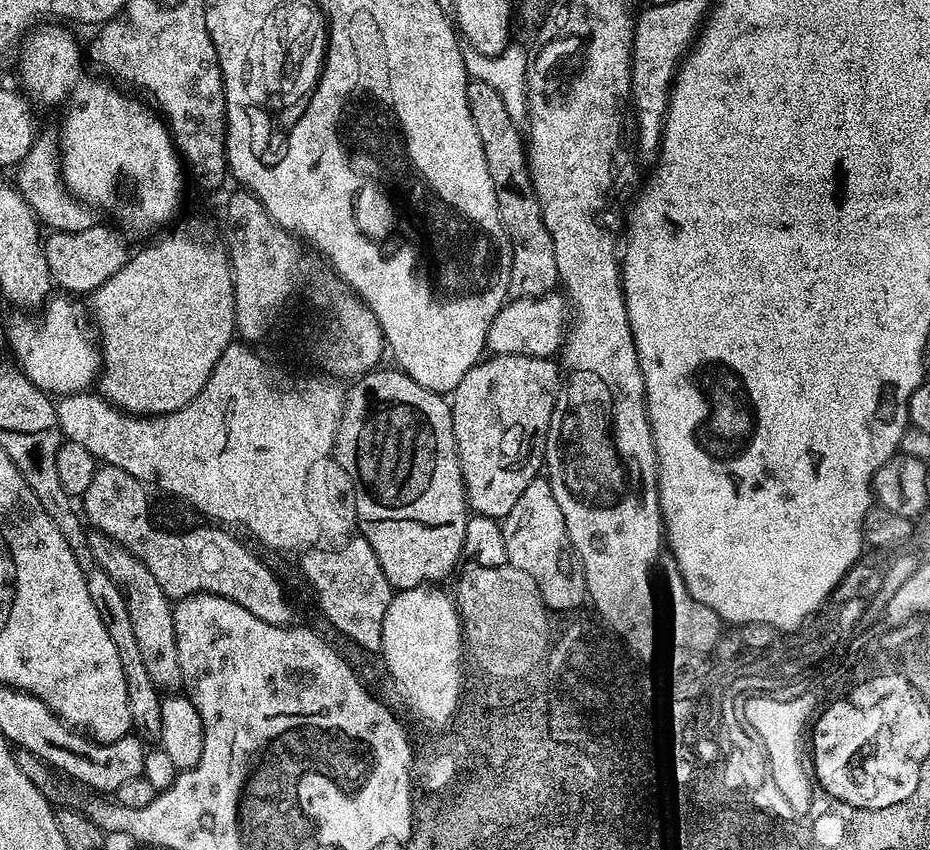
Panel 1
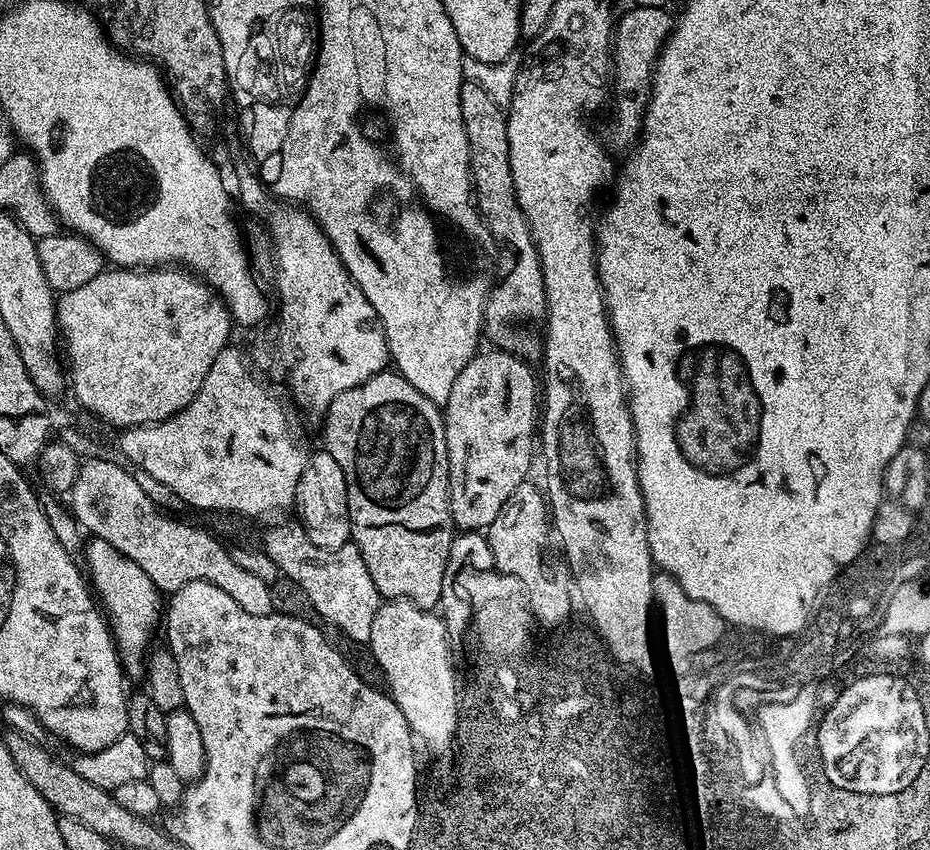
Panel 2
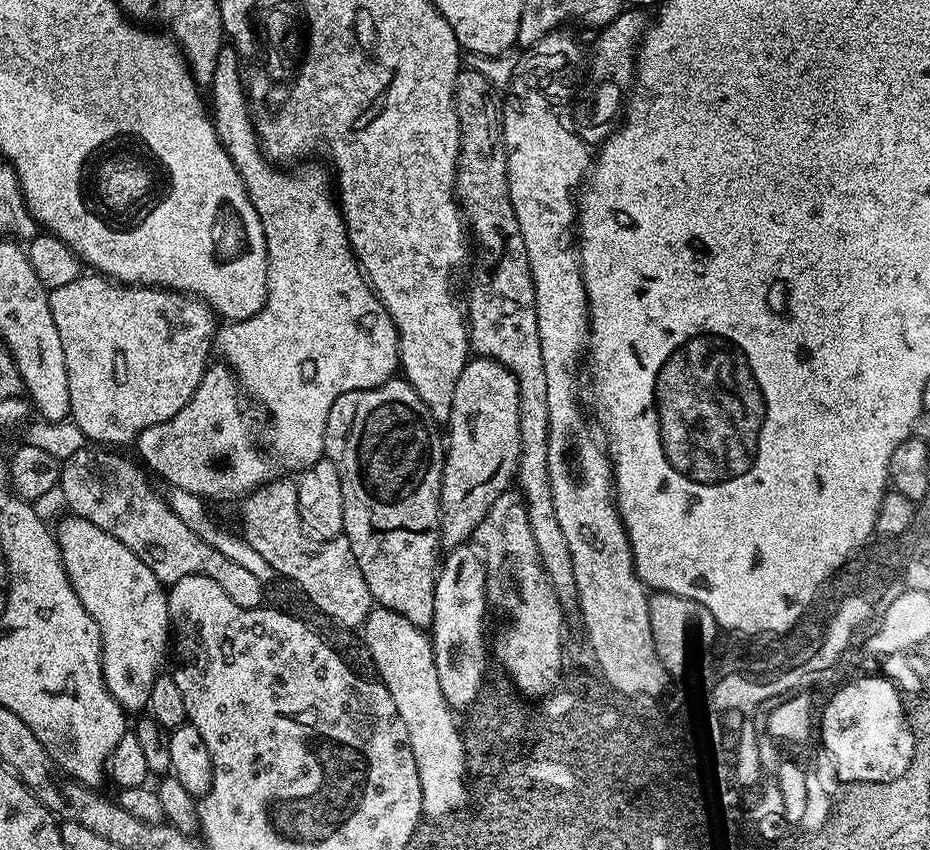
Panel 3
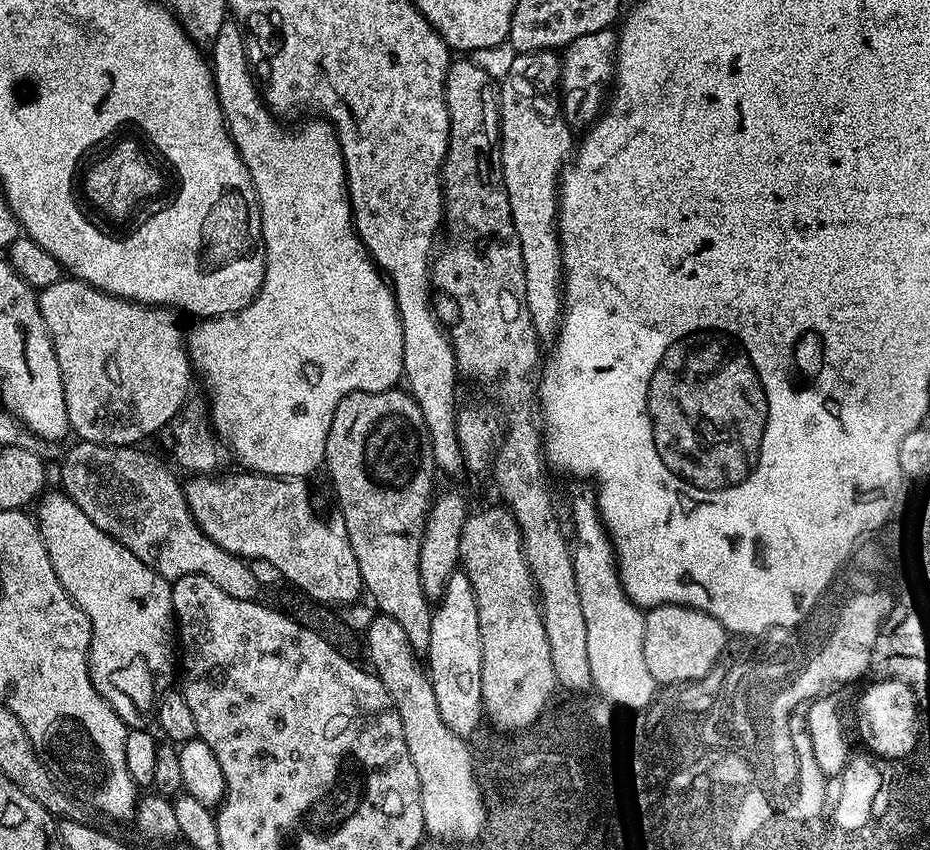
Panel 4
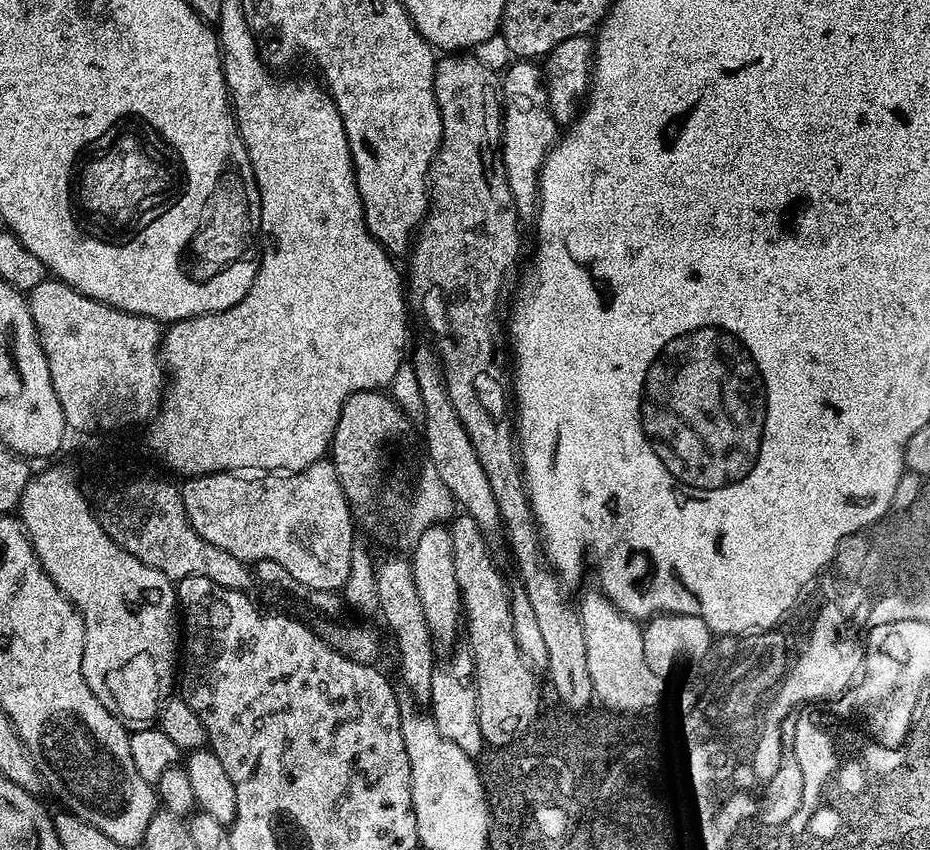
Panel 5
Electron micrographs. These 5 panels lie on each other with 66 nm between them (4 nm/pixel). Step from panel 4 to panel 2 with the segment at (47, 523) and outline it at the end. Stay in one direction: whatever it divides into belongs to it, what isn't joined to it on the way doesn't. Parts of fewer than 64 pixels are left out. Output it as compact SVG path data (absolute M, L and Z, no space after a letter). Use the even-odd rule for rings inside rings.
M89 539L84 549L84 560L91 591L98 597L112 629L120 663L129 677L136 676L139 672L141 675L146 668L146 653L153 643L152 631L155 630L156 623L159 620L161 623L162 620L162 593L154 586L154 582L150 582L150 578L146 578L146 573L142 571L142 566L138 566L138 562L130 562L130 558L114 550L110 542Z

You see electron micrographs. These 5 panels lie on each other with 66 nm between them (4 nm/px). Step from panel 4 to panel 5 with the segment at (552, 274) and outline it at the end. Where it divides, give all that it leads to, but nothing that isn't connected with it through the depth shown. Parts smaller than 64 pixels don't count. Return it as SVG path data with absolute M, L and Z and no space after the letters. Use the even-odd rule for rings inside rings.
M517 59L507 65L502 76L502 139L500 153L510 182L510 194L521 218L535 217L538 211L540 168L558 139L558 125L548 105L544 69L531 60Z

